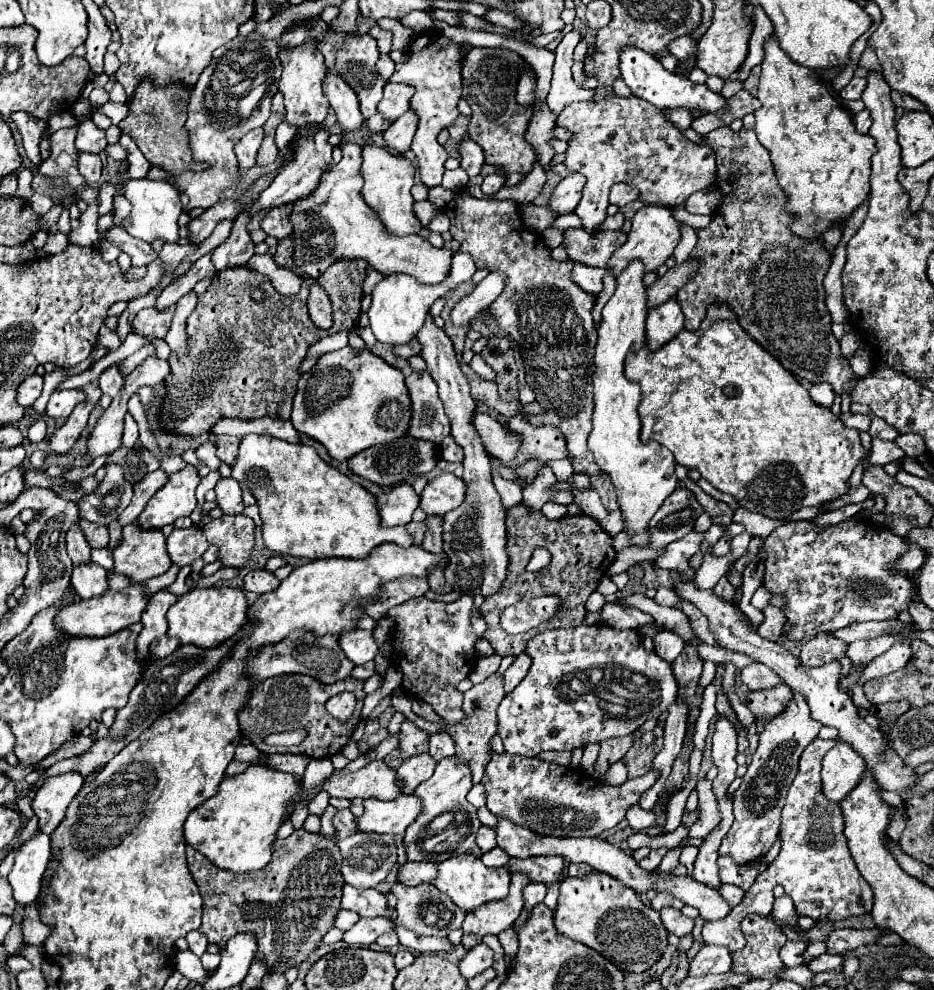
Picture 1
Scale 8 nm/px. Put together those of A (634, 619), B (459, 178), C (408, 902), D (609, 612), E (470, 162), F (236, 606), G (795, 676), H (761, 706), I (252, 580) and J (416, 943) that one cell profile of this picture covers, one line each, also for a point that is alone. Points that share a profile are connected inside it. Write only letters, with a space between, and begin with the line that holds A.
A D
B
C
E
F
G
H
I
J

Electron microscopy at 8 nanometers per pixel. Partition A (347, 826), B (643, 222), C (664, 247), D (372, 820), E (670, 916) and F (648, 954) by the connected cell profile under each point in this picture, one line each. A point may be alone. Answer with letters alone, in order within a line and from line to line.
A
B C
D
E
F

